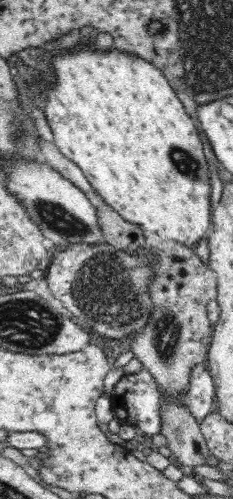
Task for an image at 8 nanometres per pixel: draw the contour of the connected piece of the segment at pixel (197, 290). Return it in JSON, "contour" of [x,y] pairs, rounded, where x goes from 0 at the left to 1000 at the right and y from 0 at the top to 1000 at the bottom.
{"contour":[[[163,269],[163,297],[167,303],[197,315],[197,323],[215,333],[227,333],[240,341],[258,343],[258,349],[300,365],[313,365],[369,393],[386,399],[386,405],[412,415],[425,447],[446,473],[446,483],[476,489],[485,497],[524,501],[545,509],[571,513],[571,517],[601,517],[609,509],[648,509],[631,515],[639,529],[648,529],[648,545],[657,553],[631,571],[635,591],[644,591],[644,603],[652,605],[652,629],[644,639],[601,663],[562,671],[562,685],[554,687],[558,703],[571,707],[571,715],[588,717],[609,737],[627,741],[657,760],[657,766],[674,772],[687,784],[687,870],[712,878],[712,894],[734,904],[734,914],[721,922],[751,934],[841,934],[845,930],[876,930],[876,922],[901,914],[893,906],[893,892],[876,882],[871,866],[858,858],[858,844],[833,838],[833,832],[815,826],[803,810],[785,806],[794,790],[815,784],[815,766],[824,766],[824,749],[833,735],[858,727],[884,727],[888,709],[897,703],[906,673],[914,667],[914,651],[897,641],[893,611],[906,603],[931,599],[931,555],[918,543],[897,533],[884,533],[876,525],[854,517],[841,501],[824,501],[811,495],[785,493],[781,487],[734,483],[730,479],[687,477],[670,467],[618,459],[605,453],[575,451],[541,445],[524,439],[506,427],[455,409],[455,403],[412,387],[412,381],[386,373],[386,367],[369,357],[352,339],[318,329],[296,317],[283,317],[266,303],[240,293],[236,283],[202,283]]]}

